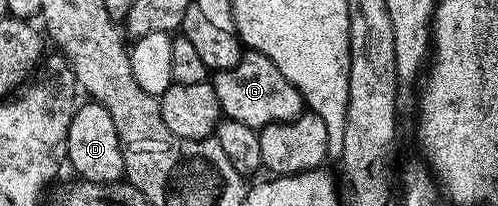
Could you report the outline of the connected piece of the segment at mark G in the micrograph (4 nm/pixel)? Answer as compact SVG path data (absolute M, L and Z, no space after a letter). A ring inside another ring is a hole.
M242 54L234 67L216 72L211 82L219 97L222 116L243 121L248 127L260 129L272 123L286 123L303 114L303 100L295 85L291 85L265 55Z

